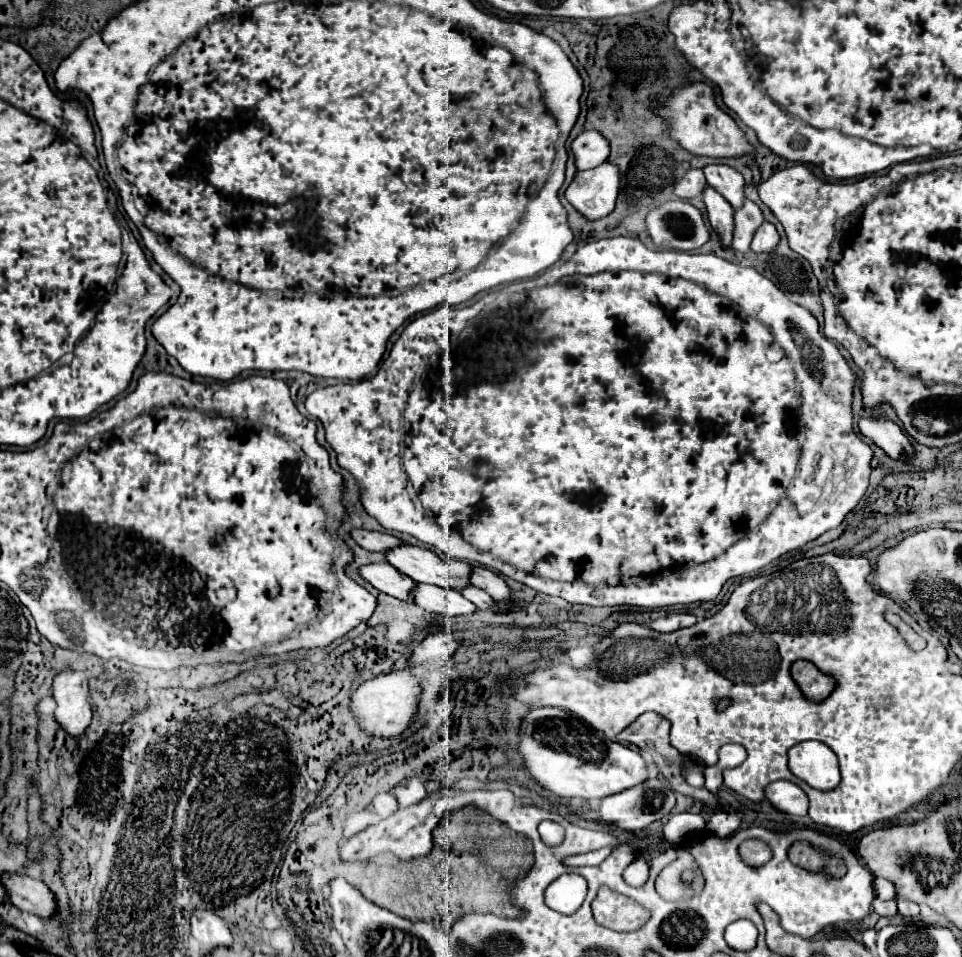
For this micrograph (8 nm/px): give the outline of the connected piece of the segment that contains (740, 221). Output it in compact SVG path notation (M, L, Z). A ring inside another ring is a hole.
M746 200L744 206L734 212L734 222L736 222L736 228L734 228L732 248L736 252L746 254L750 250L750 242L752 242L754 232L764 224L762 210L752 200Z

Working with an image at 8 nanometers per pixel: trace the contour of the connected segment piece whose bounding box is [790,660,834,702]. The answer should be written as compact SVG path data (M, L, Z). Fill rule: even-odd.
M796 660L790 668L790 674L802 694L814 702L822 700L822 690L832 690L834 686L834 680L830 680L826 674L820 674L808 660Z

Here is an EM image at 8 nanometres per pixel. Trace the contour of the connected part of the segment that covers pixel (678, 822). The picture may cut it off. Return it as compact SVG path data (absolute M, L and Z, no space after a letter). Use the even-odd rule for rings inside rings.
M674 814L668 820L668 830L664 830L668 842L682 842L686 834L700 832L706 828L706 822L700 814Z

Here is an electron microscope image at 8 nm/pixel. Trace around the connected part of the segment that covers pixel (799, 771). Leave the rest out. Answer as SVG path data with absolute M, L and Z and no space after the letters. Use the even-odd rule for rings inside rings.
M806 740L788 750L790 772L812 788L832 790L840 782L838 758L826 744Z

